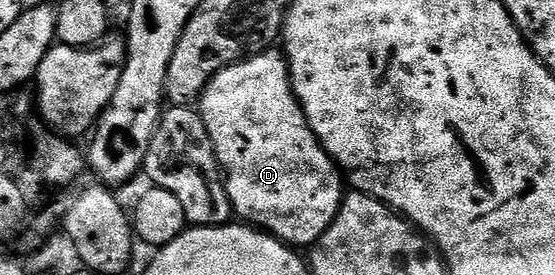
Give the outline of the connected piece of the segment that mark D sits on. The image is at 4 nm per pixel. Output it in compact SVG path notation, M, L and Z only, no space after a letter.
M270 47L264 53L246 56L244 61L236 61L234 65L219 71L207 83L205 92L199 98L199 112L203 123L209 132L209 138L213 144L215 155L219 159L222 170L225 174L225 186L227 195L233 204L233 212L242 222L248 223L254 227L260 227L264 232L272 233L274 236L281 238L291 247L312 247L317 244L318 239L331 227L335 215L341 206L343 188L343 177L337 167L337 162L330 157L329 152L319 143L319 139L311 131L311 127L305 118L305 112L301 110L301 105L297 101L297 96L293 90L293 84L289 78L289 62L282 50L277 47Z

